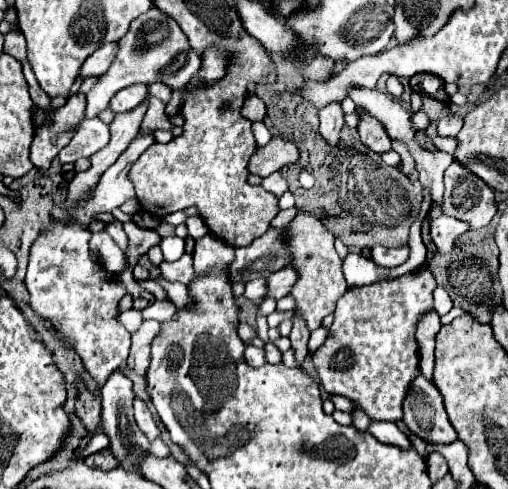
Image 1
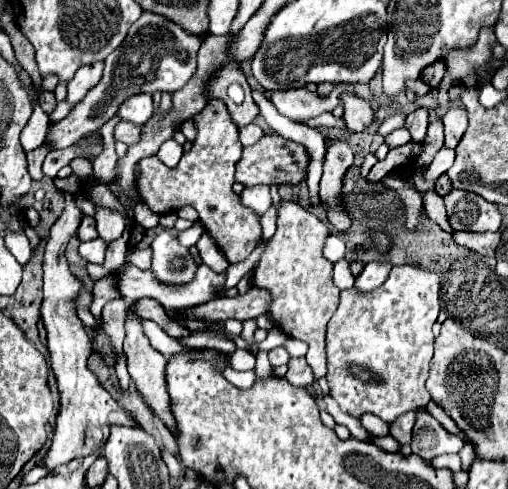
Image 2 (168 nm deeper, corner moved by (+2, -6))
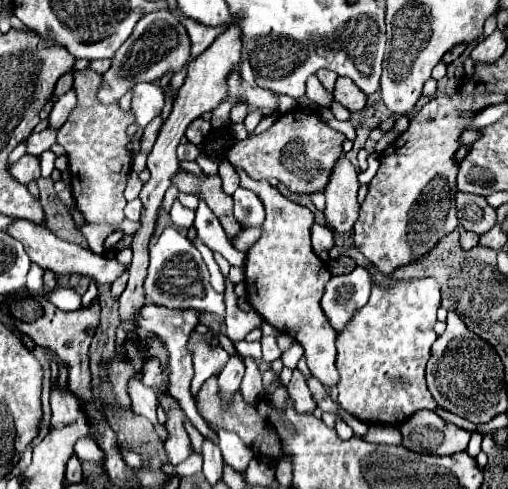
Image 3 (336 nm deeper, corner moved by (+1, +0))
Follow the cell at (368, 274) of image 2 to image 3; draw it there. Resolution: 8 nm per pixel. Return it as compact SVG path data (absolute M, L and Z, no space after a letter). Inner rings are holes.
M354 268L350 274L332 276L324 288L320 306L334 330L340 334L346 322L368 302L372 288L370 272L366 268Z

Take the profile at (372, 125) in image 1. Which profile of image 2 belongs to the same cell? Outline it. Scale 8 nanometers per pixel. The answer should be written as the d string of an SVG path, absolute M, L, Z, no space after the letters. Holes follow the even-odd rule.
M343 96L343 106L345 106L343 120L347 122L347 128L351 132L363 132L373 122L373 110L361 98Z

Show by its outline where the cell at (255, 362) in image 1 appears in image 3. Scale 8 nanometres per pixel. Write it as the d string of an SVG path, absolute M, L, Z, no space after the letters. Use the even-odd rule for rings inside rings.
M230 356L224 370L218 374L218 390L220 390L220 398L222 398L224 406L230 406L234 394L240 388L242 376L244 376L242 356Z

